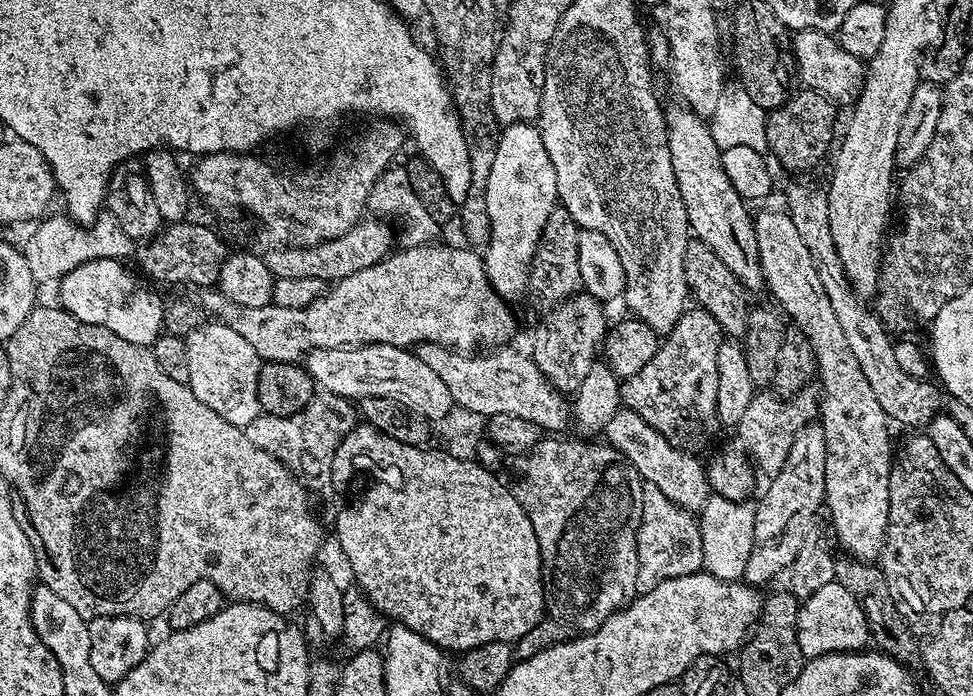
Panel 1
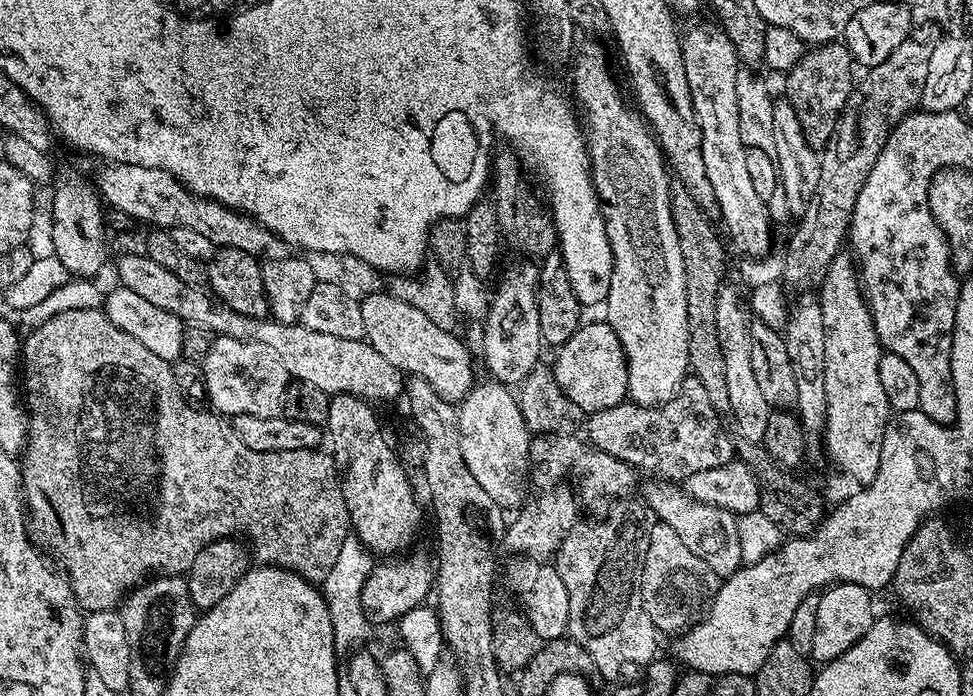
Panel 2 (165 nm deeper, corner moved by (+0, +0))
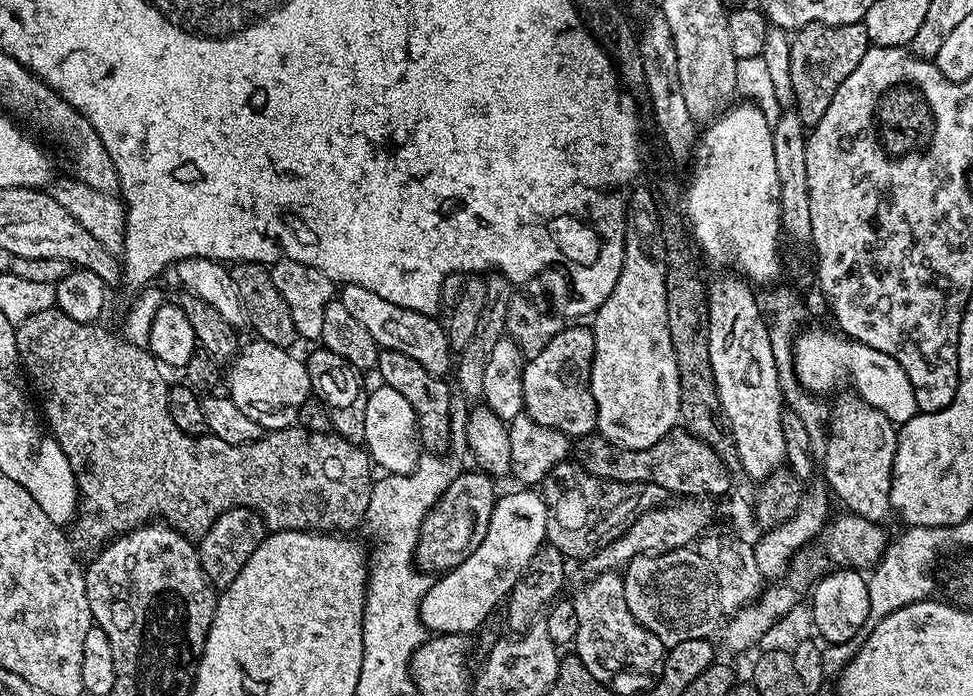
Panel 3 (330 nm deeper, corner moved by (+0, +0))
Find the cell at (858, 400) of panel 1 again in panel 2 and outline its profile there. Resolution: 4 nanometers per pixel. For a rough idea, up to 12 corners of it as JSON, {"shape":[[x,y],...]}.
{"shape":[[723,28],[680,38],[702,162],[740,254],[773,251],[738,128],[742,65]]}

